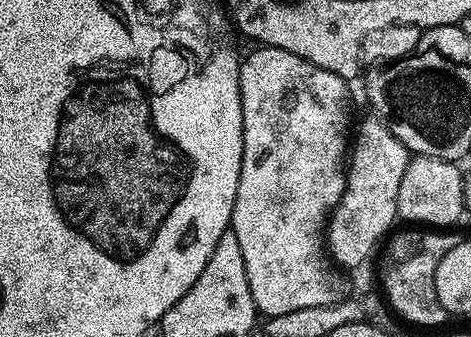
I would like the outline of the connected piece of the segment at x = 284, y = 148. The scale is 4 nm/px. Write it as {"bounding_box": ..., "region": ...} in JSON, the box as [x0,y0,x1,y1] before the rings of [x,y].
{"bounding_box":[231,46,351,317],"region":[[[258,46],[257,51],[253,51],[248,56],[244,56],[241,64],[241,72],[239,73],[239,89],[241,90],[241,108],[243,109],[243,161],[241,162],[241,172],[239,173],[239,189],[235,197],[235,209],[233,210],[233,222],[231,229],[235,233],[235,237],[239,237],[239,246],[243,248],[243,265],[247,265],[247,285],[251,289],[251,297],[255,297],[255,305],[258,312],[262,316],[272,317],[279,313],[295,313],[295,309],[311,309],[319,305],[331,305],[332,303],[340,303],[346,298],[345,283],[341,280],[342,272],[331,262],[330,256],[327,254],[327,224],[329,216],[337,207],[338,201],[345,188],[345,173],[347,170],[347,140],[351,135],[351,123],[349,127],[349,87],[350,84],[346,80],[340,79],[335,73],[327,73],[323,69],[319,69],[319,65],[311,65],[311,61],[303,61],[303,57],[295,57],[295,53],[287,53],[287,49],[275,49],[274,47]]]}

